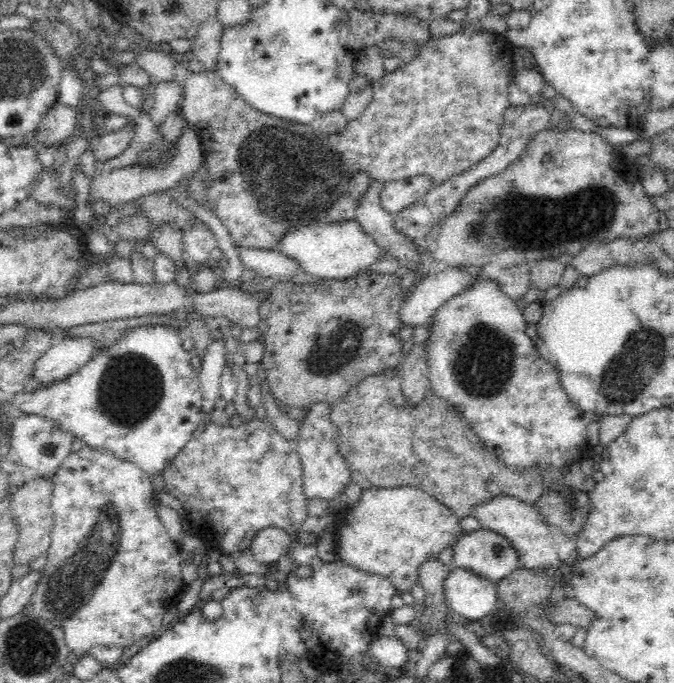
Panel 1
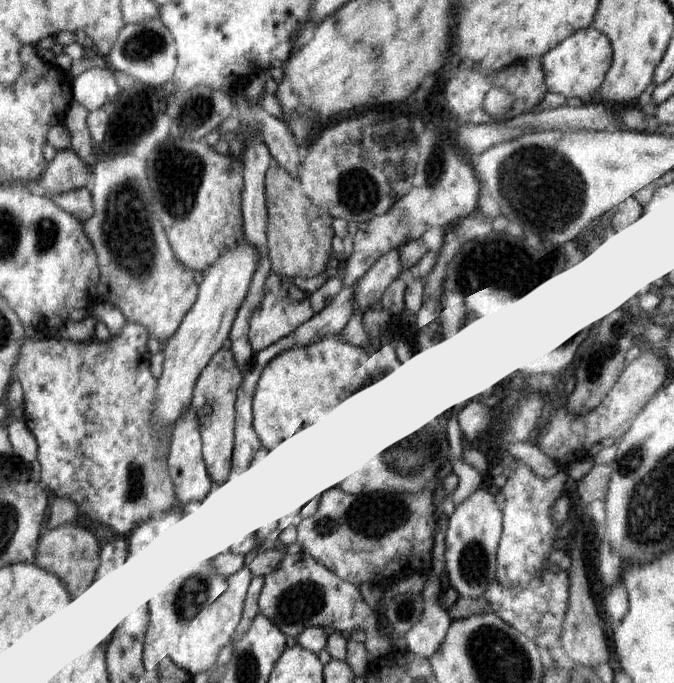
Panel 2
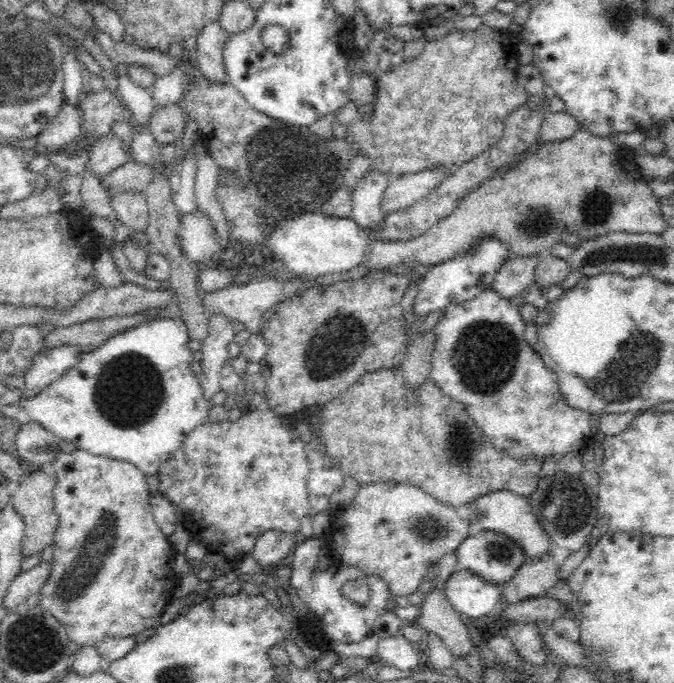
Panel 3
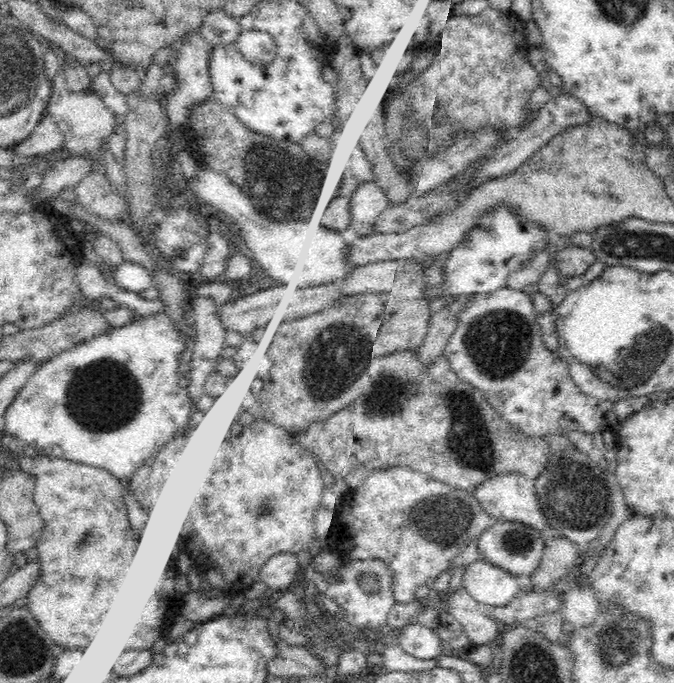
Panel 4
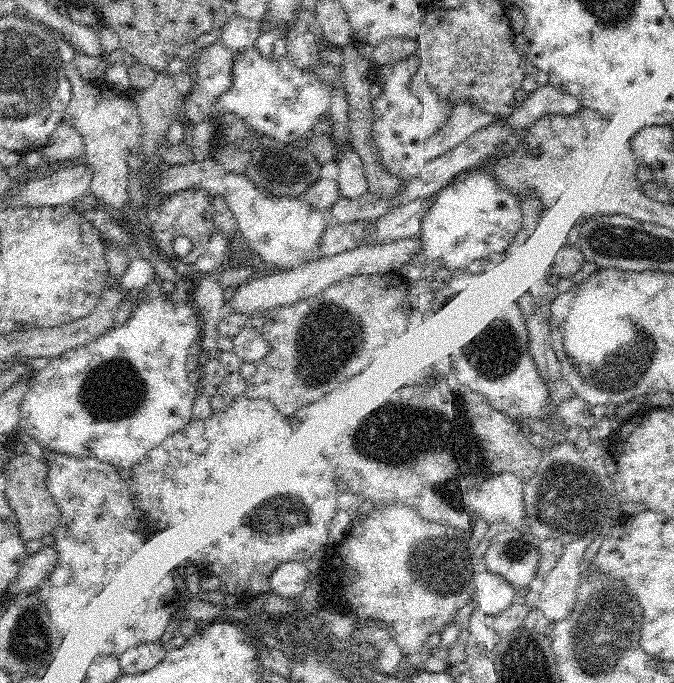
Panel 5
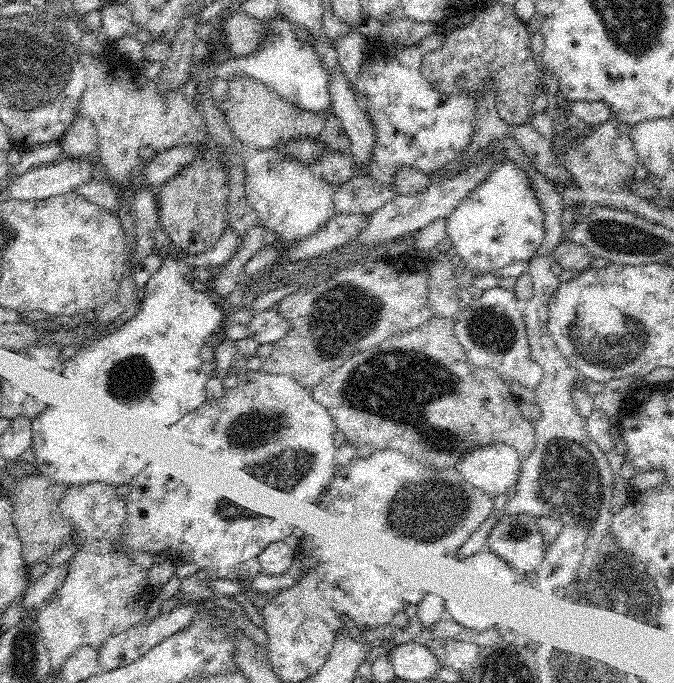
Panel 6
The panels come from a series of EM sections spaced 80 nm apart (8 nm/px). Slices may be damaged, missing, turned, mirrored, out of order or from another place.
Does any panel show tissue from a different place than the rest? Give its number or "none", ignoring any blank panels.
2

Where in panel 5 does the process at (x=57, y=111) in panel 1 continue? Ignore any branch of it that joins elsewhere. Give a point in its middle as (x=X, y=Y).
(x=66, y=144)

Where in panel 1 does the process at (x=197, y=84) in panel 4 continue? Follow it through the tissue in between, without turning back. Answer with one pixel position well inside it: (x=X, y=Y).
(x=205, y=46)

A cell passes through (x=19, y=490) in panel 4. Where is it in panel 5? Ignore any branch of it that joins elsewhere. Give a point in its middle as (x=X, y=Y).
(x=26, y=494)

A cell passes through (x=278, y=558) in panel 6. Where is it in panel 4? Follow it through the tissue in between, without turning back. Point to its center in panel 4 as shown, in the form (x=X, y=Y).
(x=281, y=571)

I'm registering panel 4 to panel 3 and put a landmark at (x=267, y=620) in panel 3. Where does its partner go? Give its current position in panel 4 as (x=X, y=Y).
(x=273, y=641)

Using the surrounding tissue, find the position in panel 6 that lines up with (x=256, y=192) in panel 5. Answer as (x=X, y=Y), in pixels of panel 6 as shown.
(x=271, y=171)

